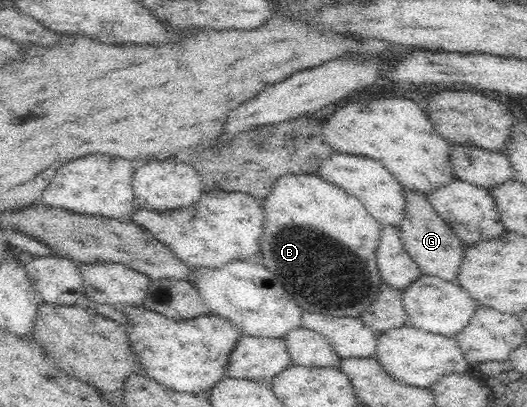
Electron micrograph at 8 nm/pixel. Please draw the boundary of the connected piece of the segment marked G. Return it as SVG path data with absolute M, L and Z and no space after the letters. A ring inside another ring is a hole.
M407 190L404 196L406 196L406 217L400 223L399 232L406 252L412 256L425 275L457 283L460 265L464 261L465 243L454 235L446 222L433 210L428 195Z

